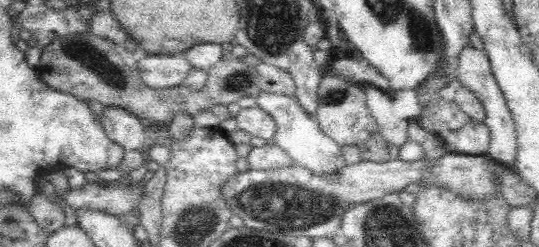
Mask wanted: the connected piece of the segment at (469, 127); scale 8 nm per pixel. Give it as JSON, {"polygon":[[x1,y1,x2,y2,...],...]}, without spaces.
{"polygon":[[470,121,465,127,443,137,443,143,451,154,484,156,488,153,490,137,489,128,485,124]]}

